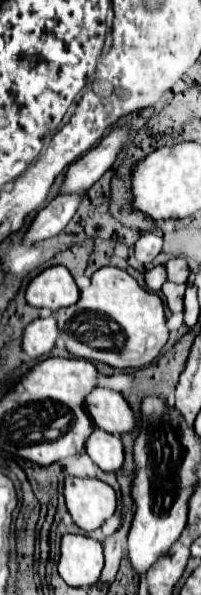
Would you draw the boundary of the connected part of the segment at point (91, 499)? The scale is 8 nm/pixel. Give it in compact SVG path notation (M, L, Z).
M67 476L65 500L75 524L85 532L101 528L117 510L115 490L109 484L91 478Z

